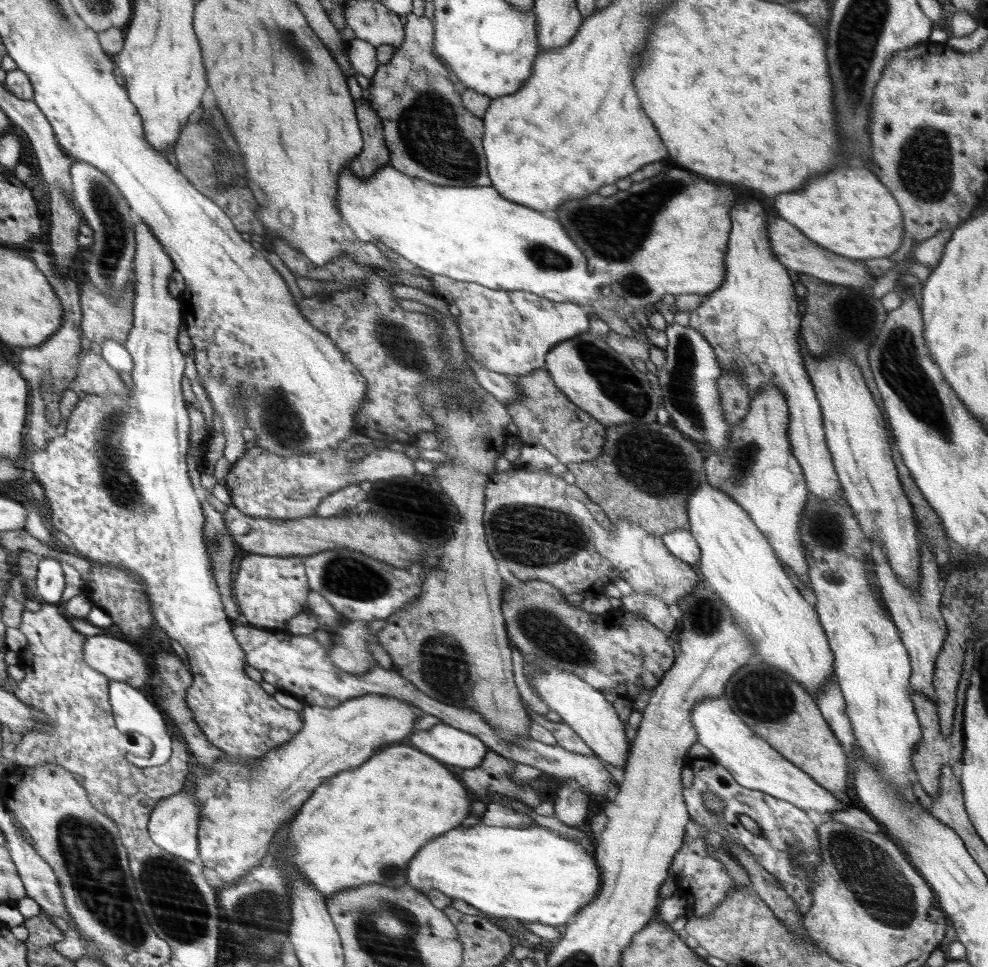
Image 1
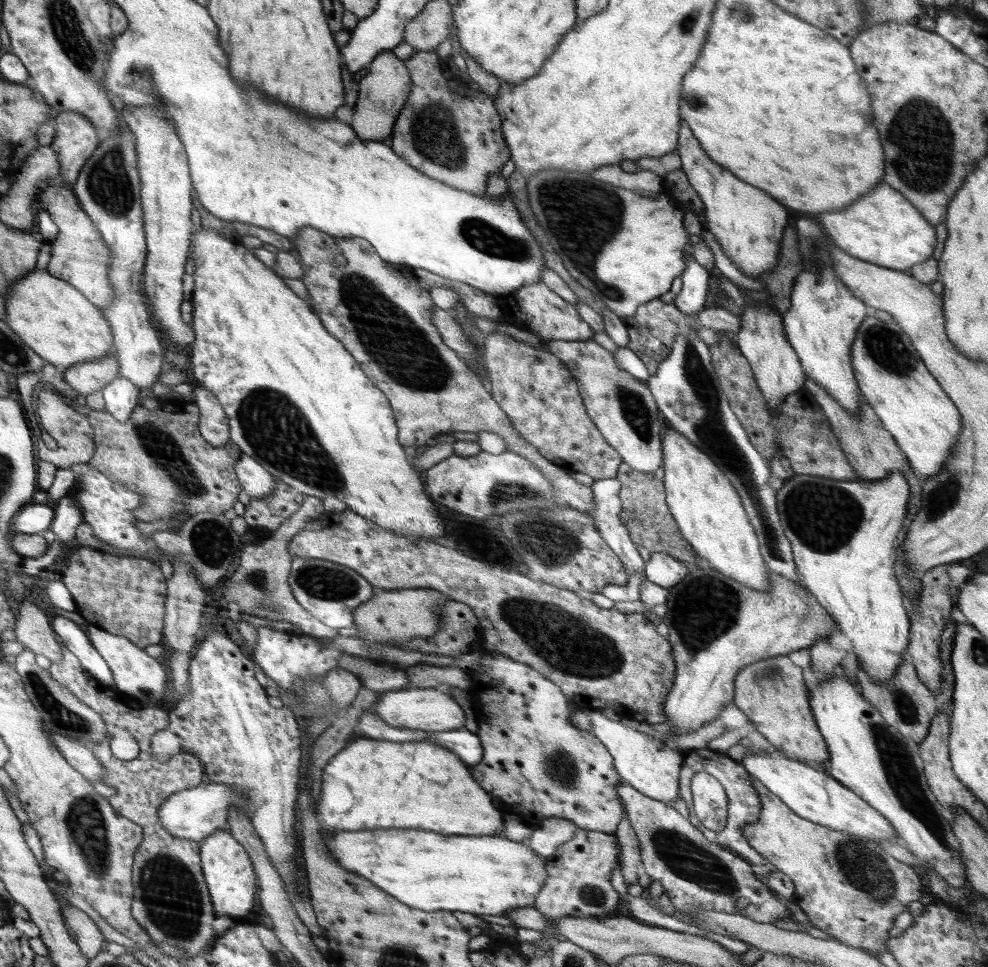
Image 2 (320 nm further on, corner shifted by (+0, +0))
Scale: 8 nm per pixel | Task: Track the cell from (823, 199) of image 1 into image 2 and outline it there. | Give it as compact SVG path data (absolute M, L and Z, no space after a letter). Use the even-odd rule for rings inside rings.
M880 184L850 208L834 214L820 214L822 228L836 242L835 247L850 256L891 270L907 272L911 266L928 260L936 247L936 231L920 211L895 188Z

